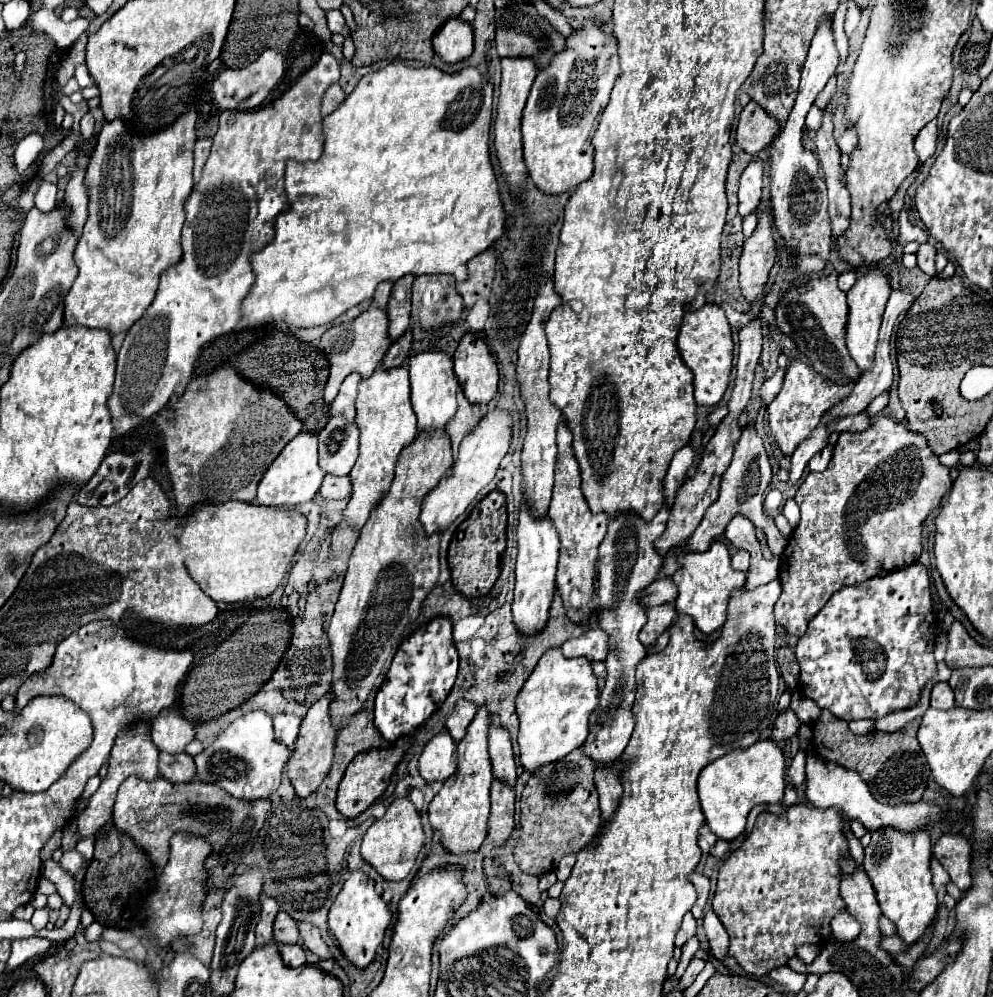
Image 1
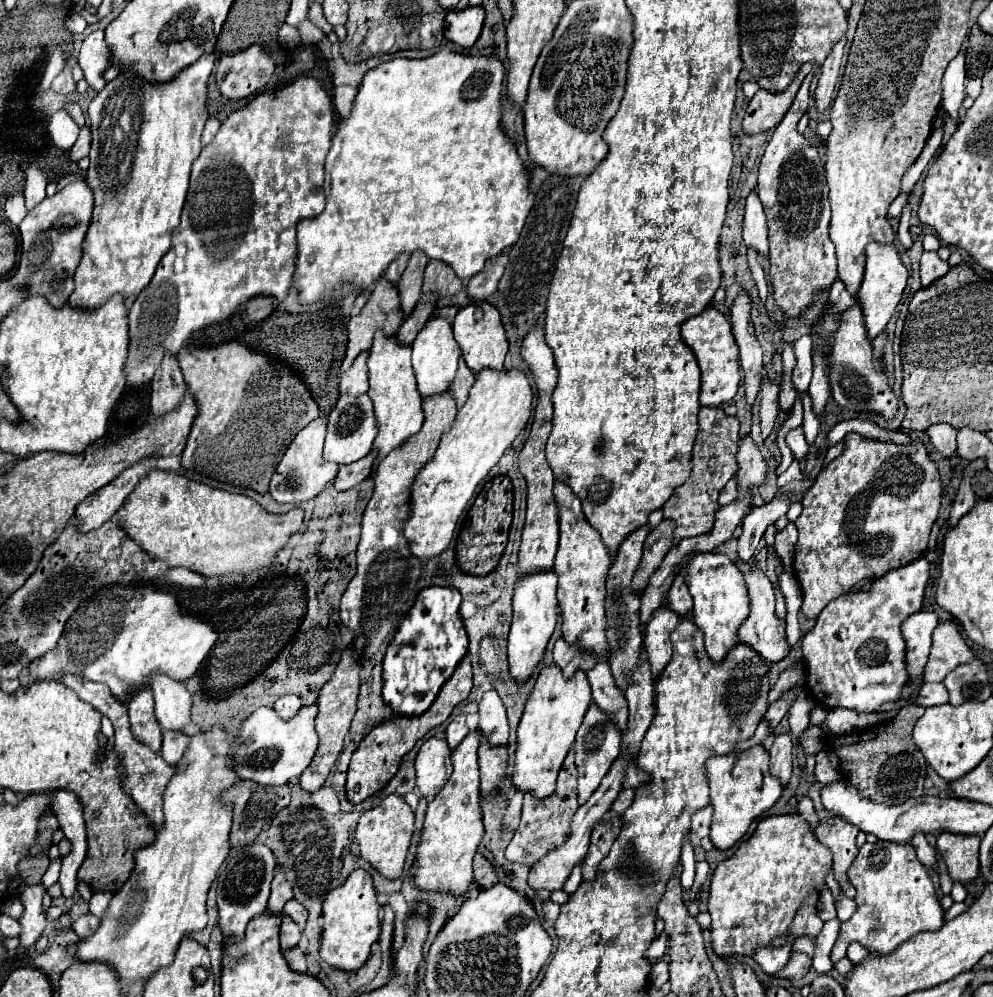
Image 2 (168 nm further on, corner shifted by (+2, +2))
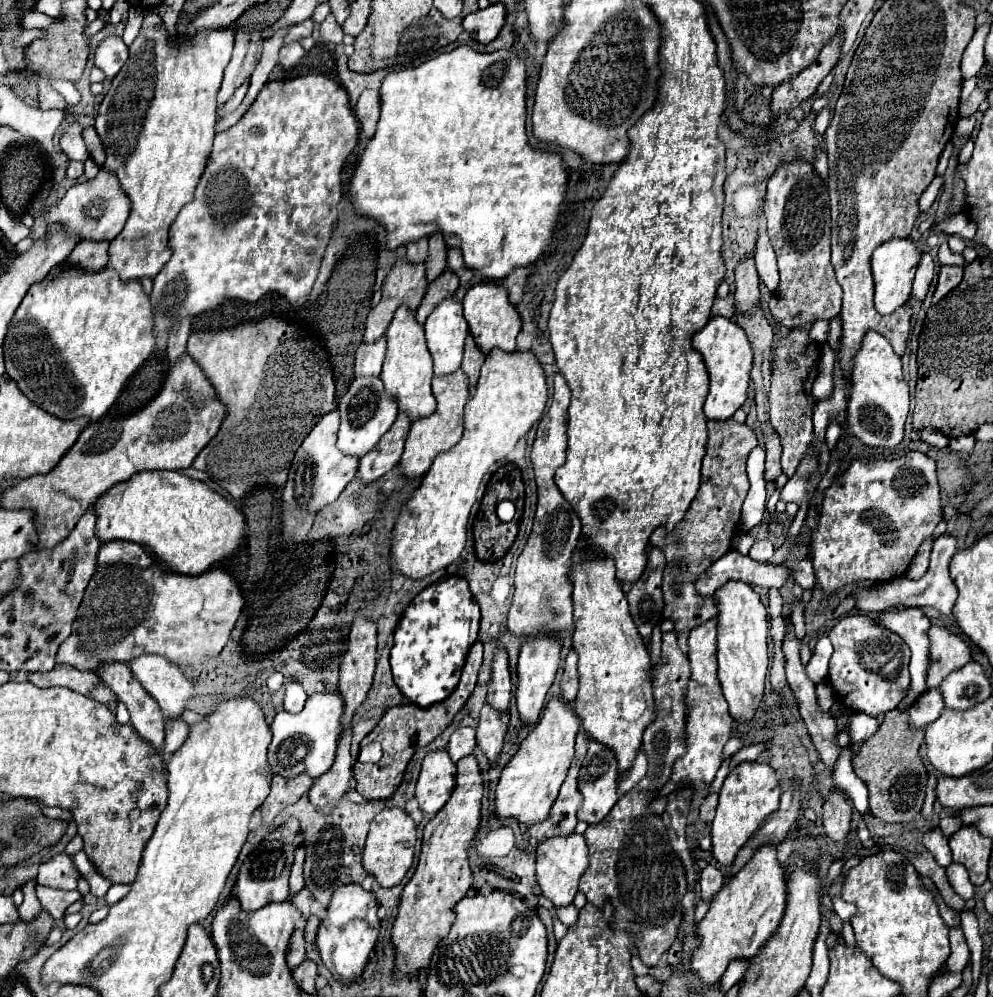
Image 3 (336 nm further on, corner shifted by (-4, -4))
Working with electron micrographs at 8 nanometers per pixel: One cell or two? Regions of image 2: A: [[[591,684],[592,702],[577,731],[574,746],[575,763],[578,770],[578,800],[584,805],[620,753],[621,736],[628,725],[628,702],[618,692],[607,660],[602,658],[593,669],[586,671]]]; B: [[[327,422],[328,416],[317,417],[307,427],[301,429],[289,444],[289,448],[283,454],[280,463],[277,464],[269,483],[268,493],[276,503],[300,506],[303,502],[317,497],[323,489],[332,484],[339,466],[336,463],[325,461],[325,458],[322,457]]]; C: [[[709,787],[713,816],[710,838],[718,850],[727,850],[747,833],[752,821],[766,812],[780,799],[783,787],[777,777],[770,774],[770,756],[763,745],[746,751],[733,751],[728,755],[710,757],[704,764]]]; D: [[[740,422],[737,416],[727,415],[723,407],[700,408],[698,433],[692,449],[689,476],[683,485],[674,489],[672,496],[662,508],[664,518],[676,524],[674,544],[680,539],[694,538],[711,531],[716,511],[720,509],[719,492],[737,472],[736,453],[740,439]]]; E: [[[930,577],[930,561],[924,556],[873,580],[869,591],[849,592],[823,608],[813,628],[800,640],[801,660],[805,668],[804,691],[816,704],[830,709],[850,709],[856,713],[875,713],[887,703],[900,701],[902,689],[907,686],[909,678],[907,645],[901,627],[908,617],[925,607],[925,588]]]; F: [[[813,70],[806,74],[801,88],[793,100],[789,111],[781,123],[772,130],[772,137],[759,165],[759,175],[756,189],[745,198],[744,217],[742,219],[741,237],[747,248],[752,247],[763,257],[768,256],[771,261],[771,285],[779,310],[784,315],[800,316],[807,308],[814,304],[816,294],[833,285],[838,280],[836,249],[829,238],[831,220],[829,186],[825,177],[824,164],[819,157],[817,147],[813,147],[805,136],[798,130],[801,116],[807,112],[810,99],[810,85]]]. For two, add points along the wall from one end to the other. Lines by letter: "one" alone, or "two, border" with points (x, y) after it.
A: two, border (592, 702), (594, 701), (604, 711), (622, 733)
B: one
C: one
D: one
E: one
F: two, border (756, 189), (756, 195), (762, 204), (766, 217), (768, 255)

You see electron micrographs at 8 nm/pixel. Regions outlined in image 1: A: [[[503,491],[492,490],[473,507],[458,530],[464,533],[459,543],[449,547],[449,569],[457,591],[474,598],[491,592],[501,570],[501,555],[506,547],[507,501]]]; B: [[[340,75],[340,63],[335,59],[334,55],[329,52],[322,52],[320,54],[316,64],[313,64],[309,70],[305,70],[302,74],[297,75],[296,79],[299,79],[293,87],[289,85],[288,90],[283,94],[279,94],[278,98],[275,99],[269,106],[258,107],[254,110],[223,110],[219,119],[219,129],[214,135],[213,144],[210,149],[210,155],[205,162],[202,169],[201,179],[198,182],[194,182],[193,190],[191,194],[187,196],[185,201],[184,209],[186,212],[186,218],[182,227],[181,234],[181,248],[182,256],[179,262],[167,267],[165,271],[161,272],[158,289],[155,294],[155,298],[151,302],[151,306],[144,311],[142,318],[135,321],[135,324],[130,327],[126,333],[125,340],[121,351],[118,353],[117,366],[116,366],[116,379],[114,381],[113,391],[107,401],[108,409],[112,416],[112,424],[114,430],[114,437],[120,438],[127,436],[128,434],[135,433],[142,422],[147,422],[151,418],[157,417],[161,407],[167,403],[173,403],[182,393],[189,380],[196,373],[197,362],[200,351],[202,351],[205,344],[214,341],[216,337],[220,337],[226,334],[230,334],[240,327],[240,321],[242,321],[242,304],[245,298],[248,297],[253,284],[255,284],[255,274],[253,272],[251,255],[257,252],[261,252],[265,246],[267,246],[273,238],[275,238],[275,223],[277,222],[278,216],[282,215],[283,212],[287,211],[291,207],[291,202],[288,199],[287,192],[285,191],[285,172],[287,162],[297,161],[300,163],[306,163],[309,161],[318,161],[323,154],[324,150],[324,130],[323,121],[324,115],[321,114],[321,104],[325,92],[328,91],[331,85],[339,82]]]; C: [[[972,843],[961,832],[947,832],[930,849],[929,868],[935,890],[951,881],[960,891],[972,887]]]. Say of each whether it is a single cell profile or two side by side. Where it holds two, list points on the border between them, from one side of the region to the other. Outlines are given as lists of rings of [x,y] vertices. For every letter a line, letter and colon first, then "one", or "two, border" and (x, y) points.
A: one
B: one
C: two, border (930, 855), (942, 866), (950, 880)

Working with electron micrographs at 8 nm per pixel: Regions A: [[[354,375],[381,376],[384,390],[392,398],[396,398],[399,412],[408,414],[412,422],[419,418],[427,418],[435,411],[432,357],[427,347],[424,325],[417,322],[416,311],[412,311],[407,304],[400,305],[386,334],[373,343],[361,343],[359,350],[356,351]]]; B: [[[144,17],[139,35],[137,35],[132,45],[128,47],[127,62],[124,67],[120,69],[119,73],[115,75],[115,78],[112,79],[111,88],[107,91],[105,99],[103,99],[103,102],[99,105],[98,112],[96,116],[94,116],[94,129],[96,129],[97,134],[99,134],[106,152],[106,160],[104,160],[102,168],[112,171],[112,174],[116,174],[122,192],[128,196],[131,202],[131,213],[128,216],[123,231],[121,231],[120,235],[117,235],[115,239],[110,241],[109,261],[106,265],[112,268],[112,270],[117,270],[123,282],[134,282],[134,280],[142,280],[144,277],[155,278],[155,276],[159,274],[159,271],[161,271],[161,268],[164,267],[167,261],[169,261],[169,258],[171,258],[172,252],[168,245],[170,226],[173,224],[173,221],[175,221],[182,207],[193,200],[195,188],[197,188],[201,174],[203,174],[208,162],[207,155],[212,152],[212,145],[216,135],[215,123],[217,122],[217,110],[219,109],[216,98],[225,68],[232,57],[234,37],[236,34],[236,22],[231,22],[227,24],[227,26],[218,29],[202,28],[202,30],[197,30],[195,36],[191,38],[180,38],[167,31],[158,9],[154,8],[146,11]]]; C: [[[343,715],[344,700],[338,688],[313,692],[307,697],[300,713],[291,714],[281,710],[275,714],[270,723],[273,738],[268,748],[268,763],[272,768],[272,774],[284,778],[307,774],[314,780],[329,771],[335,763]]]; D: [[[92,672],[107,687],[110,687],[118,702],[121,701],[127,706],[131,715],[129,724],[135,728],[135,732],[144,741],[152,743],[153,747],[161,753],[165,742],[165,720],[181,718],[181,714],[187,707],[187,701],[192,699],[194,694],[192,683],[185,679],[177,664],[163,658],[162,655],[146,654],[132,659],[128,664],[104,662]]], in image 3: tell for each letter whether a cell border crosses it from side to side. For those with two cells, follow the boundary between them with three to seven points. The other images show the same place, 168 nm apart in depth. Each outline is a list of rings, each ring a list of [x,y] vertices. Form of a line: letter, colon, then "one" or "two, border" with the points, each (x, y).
A: two, border (386, 334), (385, 353), (381, 363), (380, 375)
B: one
C: one
D: two, border (128, 664), (130, 674), (158, 704), (159, 709), (166, 718)

